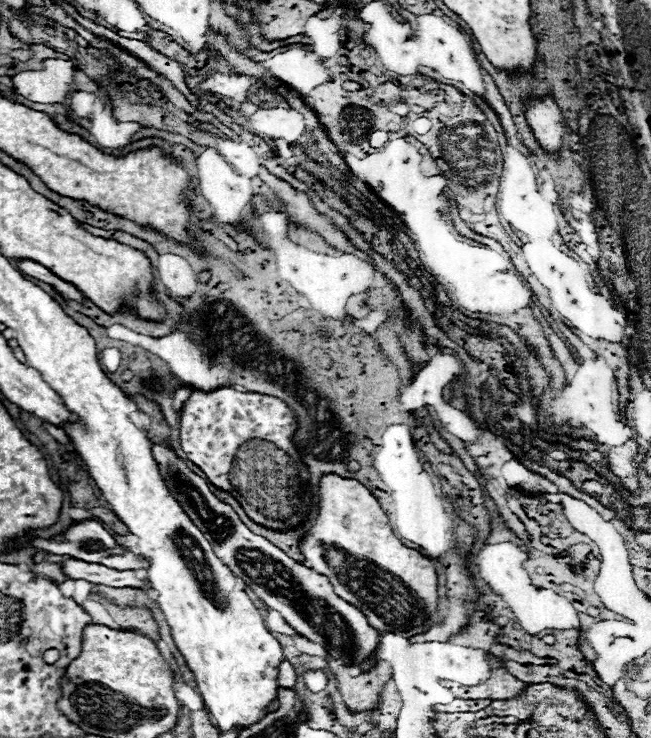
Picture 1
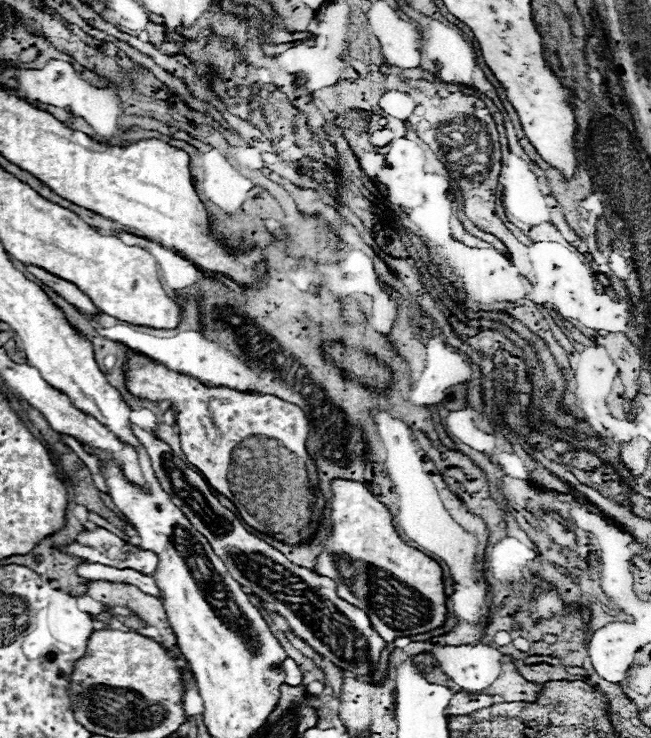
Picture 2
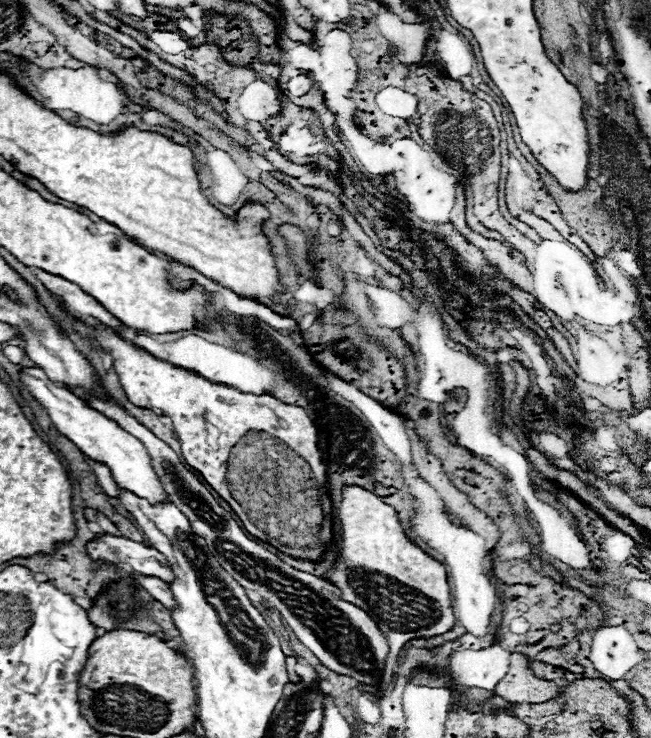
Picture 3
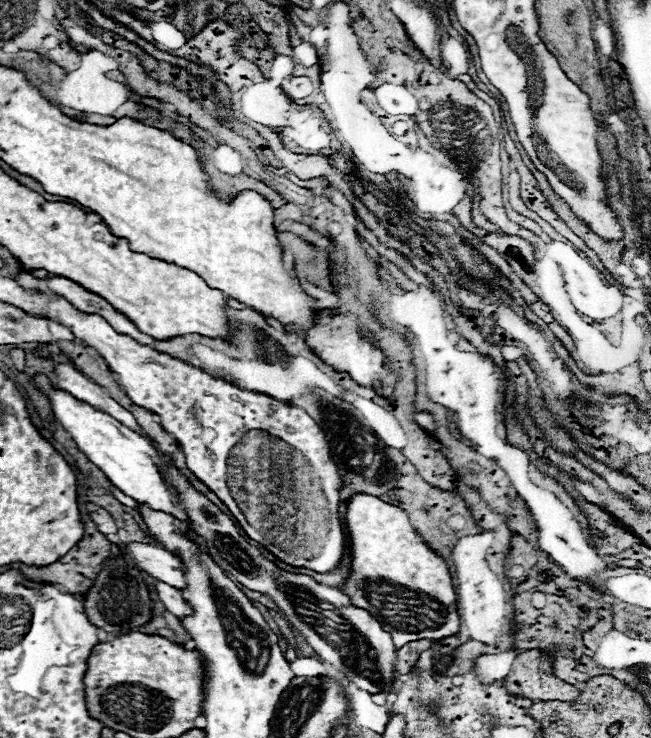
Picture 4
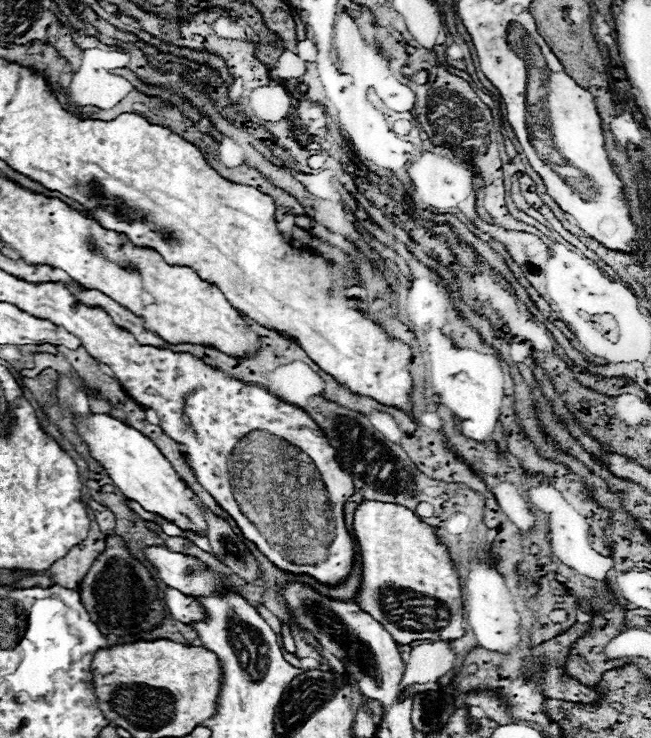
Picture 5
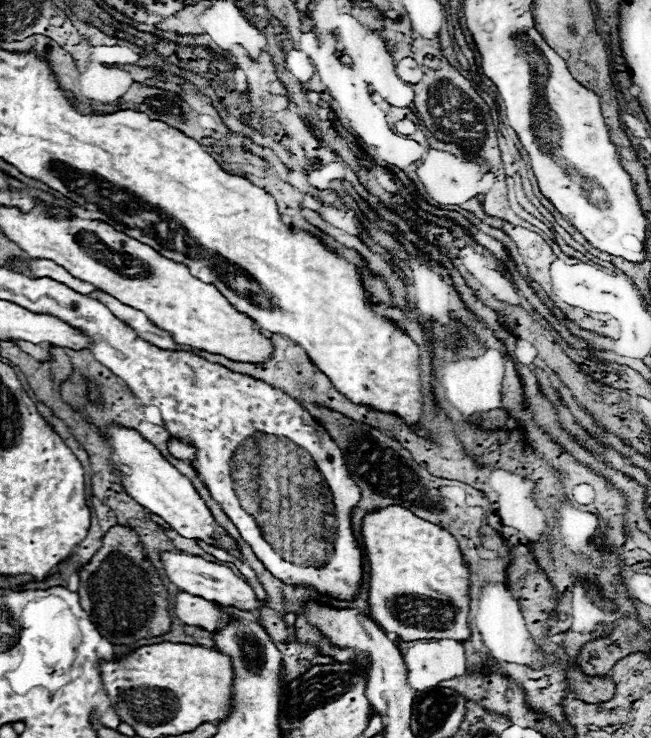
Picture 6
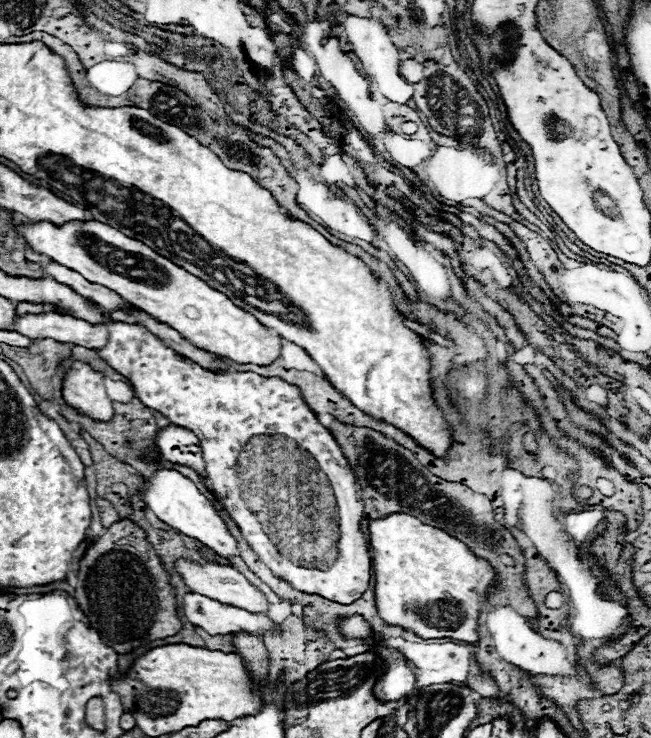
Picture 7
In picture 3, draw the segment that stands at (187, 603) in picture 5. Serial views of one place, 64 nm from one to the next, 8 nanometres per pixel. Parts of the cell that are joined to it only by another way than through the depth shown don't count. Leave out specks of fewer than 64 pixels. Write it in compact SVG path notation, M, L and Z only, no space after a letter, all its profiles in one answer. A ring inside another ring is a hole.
M134 574L134 580L140 584L140 588L144 588L152 598L156 598L158 602L162 602L166 608L174 606L172 594L168 592L166 584L160 578L154 578L154 576L136 576Z

